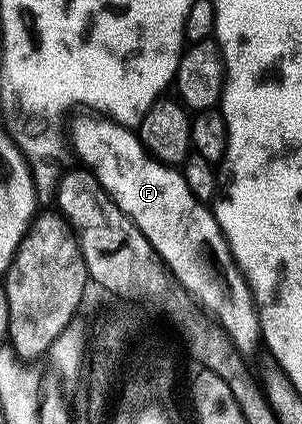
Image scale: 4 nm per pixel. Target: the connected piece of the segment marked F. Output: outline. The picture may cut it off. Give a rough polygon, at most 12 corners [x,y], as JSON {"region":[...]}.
{"region":[[109,118],[75,154],[250,354],[258,309],[213,211]]}

